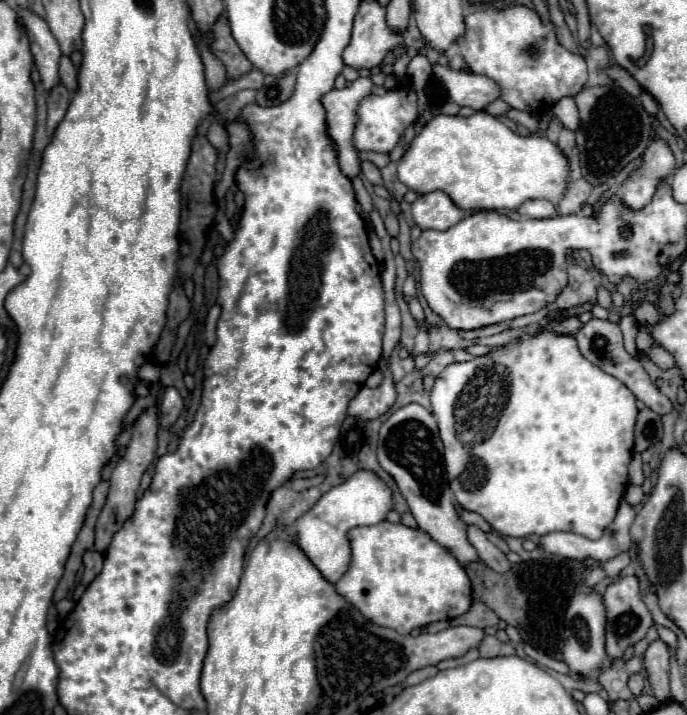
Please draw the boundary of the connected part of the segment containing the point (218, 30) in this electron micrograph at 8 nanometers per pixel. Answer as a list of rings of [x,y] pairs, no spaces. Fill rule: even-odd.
[[[220,18],[216,22],[216,26],[212,28],[212,32],[216,38],[212,44],[212,50],[224,62],[224,66],[228,70],[228,78],[238,78],[238,76],[250,72],[252,64],[246,60],[246,56],[242,54],[242,50],[238,48],[234,38],[230,36],[230,28],[228,28],[226,18]]]

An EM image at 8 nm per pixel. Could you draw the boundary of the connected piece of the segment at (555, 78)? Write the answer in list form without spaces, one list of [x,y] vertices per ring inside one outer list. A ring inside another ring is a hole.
[[[488,6],[468,14],[466,34],[458,42],[458,48],[474,74],[488,76],[498,84],[500,98],[508,106],[536,116],[542,116],[560,98],[576,96],[588,80],[584,58],[560,46],[554,26],[544,24],[526,6],[510,6],[504,10]]]

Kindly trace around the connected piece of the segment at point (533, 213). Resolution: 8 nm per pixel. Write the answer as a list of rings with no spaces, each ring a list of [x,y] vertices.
[[[526,200],[520,208],[518,208],[520,216],[524,218],[550,218],[556,216],[556,206],[548,200]]]

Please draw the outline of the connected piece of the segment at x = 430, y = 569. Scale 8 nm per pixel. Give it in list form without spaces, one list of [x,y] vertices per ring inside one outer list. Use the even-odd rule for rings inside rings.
[[[382,520],[376,526],[352,528],[348,532],[348,540],[352,548],[352,558],[346,574],[336,582],[336,592],[354,608],[358,608],[362,616],[372,624],[398,630],[402,636],[406,636],[414,628],[422,628],[438,620],[450,620],[470,610],[472,584],[468,574],[458,564],[458,560],[450,552],[446,552],[446,548],[442,548],[422,530]]]

